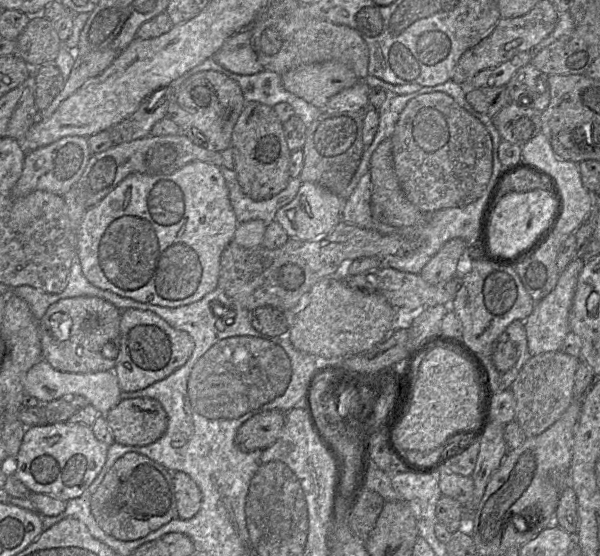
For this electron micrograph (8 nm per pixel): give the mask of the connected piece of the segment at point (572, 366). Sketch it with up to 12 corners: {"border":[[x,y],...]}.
{"border":[[531,356],[510,390],[526,438],[573,401],[579,358]]}

